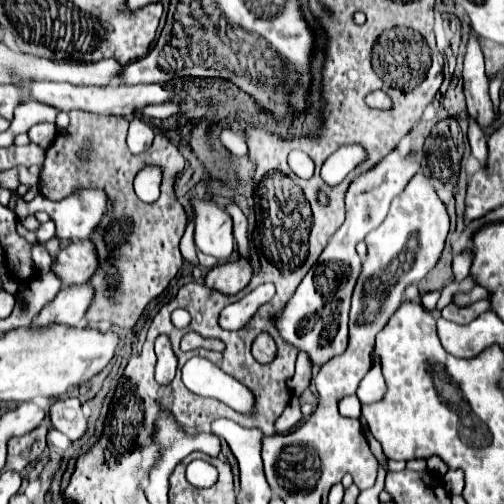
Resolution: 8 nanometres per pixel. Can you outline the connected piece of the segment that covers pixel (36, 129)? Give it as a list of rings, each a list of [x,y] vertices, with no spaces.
[[[38,123],[28,129],[28,137],[38,147],[48,149],[48,145],[52,145],[52,141],[56,139],[56,125],[54,123]]]

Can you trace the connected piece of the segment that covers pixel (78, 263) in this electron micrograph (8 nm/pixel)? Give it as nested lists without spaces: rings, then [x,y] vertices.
[[[90,239],[72,243],[58,253],[52,271],[62,279],[62,285],[80,285],[88,283],[98,269],[96,243]]]

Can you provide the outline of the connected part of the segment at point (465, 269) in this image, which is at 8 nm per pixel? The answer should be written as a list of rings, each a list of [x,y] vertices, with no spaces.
[[[468,247],[468,249],[464,249],[462,253],[454,255],[452,269],[454,269],[454,277],[456,277],[456,281],[462,281],[462,279],[464,279],[464,277],[470,273],[472,257],[474,257],[474,253],[472,253],[472,249],[470,249],[470,247]]]

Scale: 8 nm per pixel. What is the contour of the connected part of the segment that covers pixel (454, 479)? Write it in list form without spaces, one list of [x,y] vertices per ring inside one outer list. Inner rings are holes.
[[[450,469],[442,477],[442,481],[450,495],[462,495],[462,489],[464,489],[464,471],[462,469]]]

